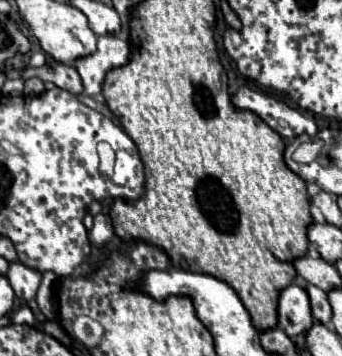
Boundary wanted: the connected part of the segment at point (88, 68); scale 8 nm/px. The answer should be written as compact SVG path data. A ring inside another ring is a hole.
M99 36L97 50L87 58L77 58L75 68L83 82L83 92L87 96L101 94L101 86L105 74L115 68L123 66L129 60L129 42L117 36Z

